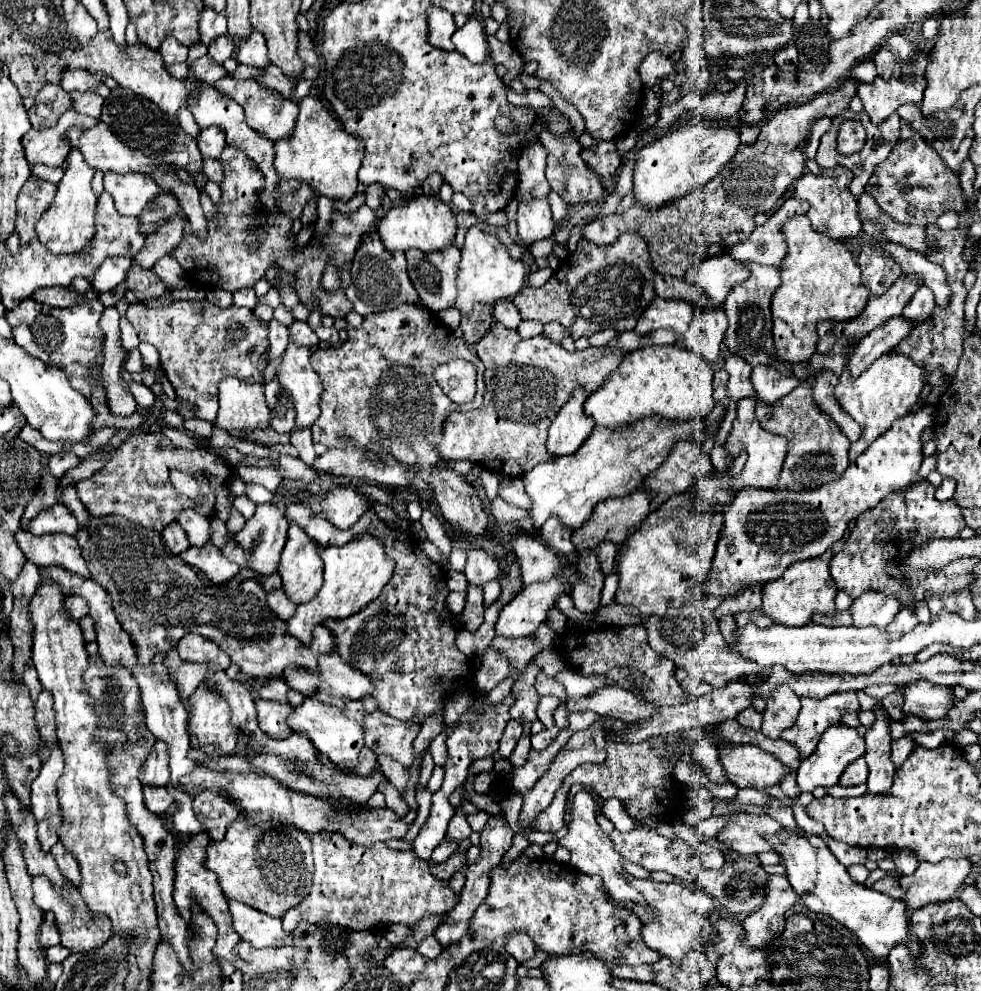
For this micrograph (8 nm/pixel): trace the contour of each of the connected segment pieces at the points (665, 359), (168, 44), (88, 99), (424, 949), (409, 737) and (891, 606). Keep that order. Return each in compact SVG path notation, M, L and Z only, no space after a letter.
M662 345L642 347L626 353L624 361L612 371L602 387L592 391L584 403L584 413L600 427L620 429L642 417L668 417L688 421L692 417L706 417L714 409L712 399L712 369L694 351Z
M172 35L162 41L162 45L160 45L158 51L162 53L162 59L164 59L166 65L182 63L182 61L186 61L186 57L188 57L188 47L182 45L182 43L180 43L176 37L172 37Z
M70 93L74 103L76 103L76 111L90 115L92 119L100 119L100 111L102 111L102 103L104 99L100 95L80 95L80 93Z
M430 937L430 939L424 939L424 943L418 947L418 953L426 955L428 959L436 959L442 951L442 945L436 941L436 937Z
M382 711L366 713L362 721L364 743L376 755L388 755L404 767L410 767L414 761L412 741L416 739L420 725L392 719Z
M866 591L856 599L850 607L854 625L856 627L880 627L886 629L886 625L902 611L902 603L896 597L888 597L880 591Z

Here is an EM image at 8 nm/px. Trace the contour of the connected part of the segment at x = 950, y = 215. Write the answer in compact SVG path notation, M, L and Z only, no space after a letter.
M947 211L942 214L938 219L936 224L942 230L951 230L958 226L959 215L954 211Z

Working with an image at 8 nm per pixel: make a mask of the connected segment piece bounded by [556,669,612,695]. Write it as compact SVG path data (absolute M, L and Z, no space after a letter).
M564 671L560 675L556 675L556 679L560 679L560 683L564 683L566 695L588 695L588 691L592 691L592 687L604 687L604 685L612 685L610 681L604 683L598 677L584 677L578 671Z

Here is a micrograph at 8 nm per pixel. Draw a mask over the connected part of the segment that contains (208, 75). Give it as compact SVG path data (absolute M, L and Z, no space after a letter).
M202 57L202 59L198 59L198 61L194 63L194 73L196 73L198 81L208 83L208 85L218 83L220 79L224 79L224 77L228 75L226 69L222 67L222 63L212 61L210 57Z

